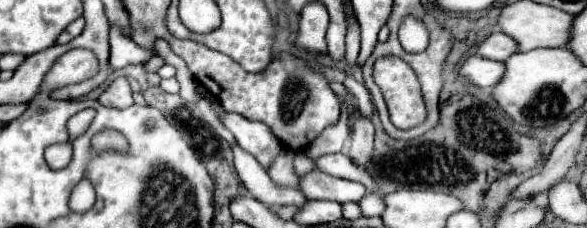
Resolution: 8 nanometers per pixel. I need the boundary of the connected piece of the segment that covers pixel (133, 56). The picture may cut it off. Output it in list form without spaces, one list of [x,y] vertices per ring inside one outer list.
[[[110,28],[110,68],[120,70],[128,64],[144,64],[154,56],[152,50],[138,46],[134,40],[126,40],[126,36],[118,36],[114,28]]]

